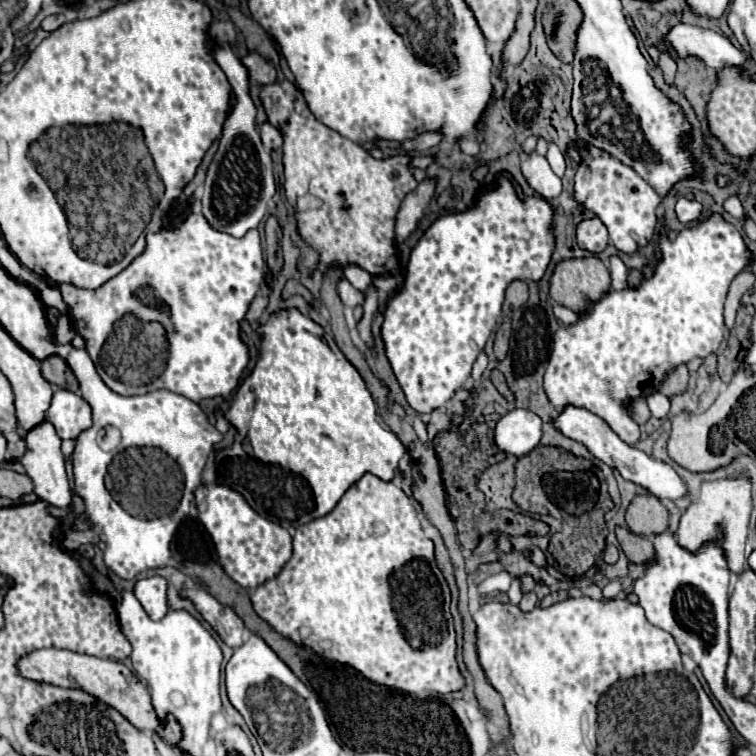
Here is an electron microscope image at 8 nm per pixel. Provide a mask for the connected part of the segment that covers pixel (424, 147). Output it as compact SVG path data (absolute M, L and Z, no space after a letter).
M428 131L428 133L418 135L416 139L404 141L402 147L406 149L406 153L424 153L424 151L428 151L430 147L436 147L442 139L444 139L444 135L442 135L440 131Z

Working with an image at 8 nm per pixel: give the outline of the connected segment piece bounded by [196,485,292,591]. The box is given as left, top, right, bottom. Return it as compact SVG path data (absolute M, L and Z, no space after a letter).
M200 485L196 491L198 519L212 537L218 561L224 571L244 589L254 591L258 585L274 579L292 555L292 537L284 527L262 519L236 491L222 485Z

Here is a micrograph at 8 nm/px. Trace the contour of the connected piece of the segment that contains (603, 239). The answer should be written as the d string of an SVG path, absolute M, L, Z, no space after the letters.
M594 215L590 219L582 219L576 227L576 241L578 241L578 247L584 249L584 251L590 251L590 253L602 253L608 243L610 243L610 237L608 237L608 229L606 225Z

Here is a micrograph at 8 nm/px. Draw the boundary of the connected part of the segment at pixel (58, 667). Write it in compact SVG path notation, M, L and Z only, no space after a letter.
M40 649L40 651L34 651L26 657L22 657L18 661L18 667L20 667L20 673L28 679L58 685L58 687L82 689L82 691L98 697L106 705L120 711L134 727L138 727L142 731L156 731L170 745L178 743L178 739L182 737L182 729L178 727L176 719L168 719L166 725L158 723L158 717L154 715L154 707L150 703L150 695L148 695L144 683L124 663L100 659L100 657L92 657L92 655L82 655L82 653L68 651L68 649Z

